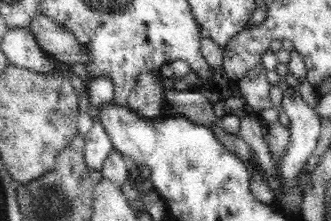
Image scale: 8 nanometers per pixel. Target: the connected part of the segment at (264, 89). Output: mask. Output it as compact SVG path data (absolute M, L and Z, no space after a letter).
M260 63L237 81L240 97L245 101L246 108L254 114L274 108L269 98L269 90L273 86L267 80L267 72Z

